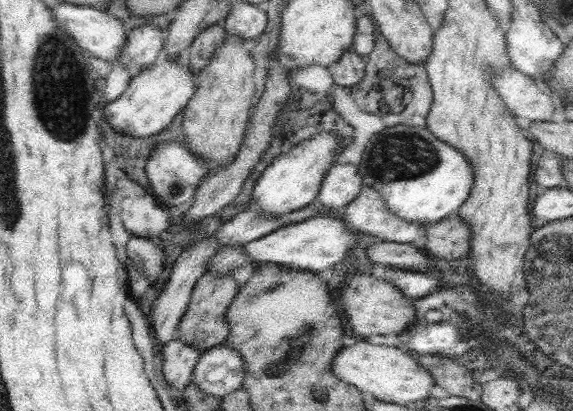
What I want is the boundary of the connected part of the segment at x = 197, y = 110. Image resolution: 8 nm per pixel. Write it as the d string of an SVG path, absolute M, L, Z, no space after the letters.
M207 26L199 31L188 48L187 65L193 71L195 90L181 110L184 144L199 155L207 168L227 165L239 151L249 120L254 60L243 37L226 35L223 26Z

